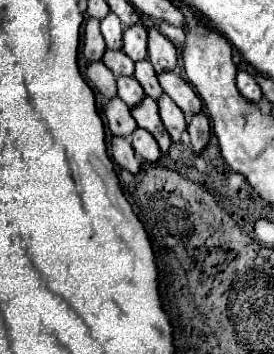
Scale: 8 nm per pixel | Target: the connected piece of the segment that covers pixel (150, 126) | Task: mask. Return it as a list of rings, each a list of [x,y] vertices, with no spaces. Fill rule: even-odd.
[[[144,97],[136,107],[132,107],[130,113],[140,127],[144,127],[146,131],[150,131],[154,135],[156,143],[160,145],[160,151],[166,153],[172,141],[170,141],[168,131],[164,131],[164,125],[160,123],[160,115],[156,111],[156,101],[152,97]]]

